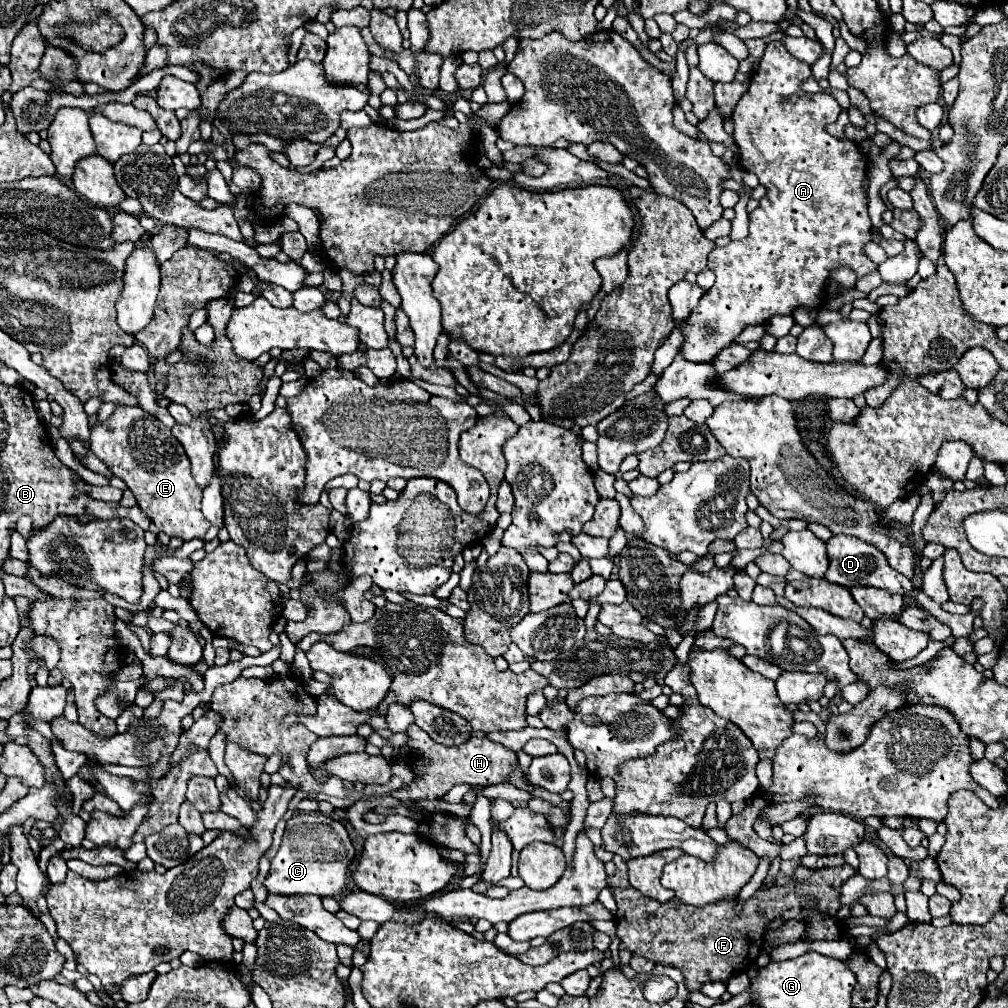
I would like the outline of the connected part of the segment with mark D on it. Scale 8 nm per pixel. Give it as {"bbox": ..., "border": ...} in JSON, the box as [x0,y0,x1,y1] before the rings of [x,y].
{"bbox":[825,536,915,598],"border":[[[831,536],[827,540],[827,554],[829,554],[829,568],[825,572],[825,580],[831,584],[839,584],[839,586],[875,586],[875,588],[883,588],[895,594],[903,594],[903,596],[911,596],[913,598],[913,590],[915,586],[911,584],[911,580],[903,578],[903,574],[899,574],[897,570],[893,570],[887,564],[887,558],[871,544],[859,542],[853,536]]]}

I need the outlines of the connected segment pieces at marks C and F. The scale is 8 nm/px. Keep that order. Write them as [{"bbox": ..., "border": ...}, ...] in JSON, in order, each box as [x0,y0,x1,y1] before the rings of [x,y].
[{"bbox":[263,812,355,896],"border":[[[321,812],[297,814],[287,822],[283,842],[271,860],[271,868],[263,886],[269,894],[281,896],[341,896],[353,858],[355,848],[345,826],[339,820],[333,820],[331,816],[325,816]]]},{"bbox":[607,858,855,990],"border":[[[615,858],[615,866],[615,874],[607,878],[607,886],[617,902],[617,936],[621,938],[621,948],[655,964],[677,966],[685,974],[689,990],[701,990],[705,982],[727,984],[733,974],[747,970],[747,962],[753,962],[761,952],[765,930],[777,918],[805,922],[807,930],[803,932],[803,938],[807,942],[839,940],[841,934],[831,934],[831,918],[835,918],[841,908],[839,896],[843,882],[855,874],[849,864],[821,870],[809,870],[799,864],[791,876],[779,872],[771,888],[759,888],[743,904],[743,910],[735,912],[737,898],[715,902],[701,910],[685,906],[683,902],[677,902],[677,898],[665,904],[653,902],[653,898],[645,898],[629,886],[627,864],[623,858]]]}]

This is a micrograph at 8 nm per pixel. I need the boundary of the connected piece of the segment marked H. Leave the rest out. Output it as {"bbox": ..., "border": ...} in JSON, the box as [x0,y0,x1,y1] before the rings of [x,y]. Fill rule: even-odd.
{"bbox":[389,724,519,802],"border":[[[415,724],[407,728],[407,746],[409,746],[409,758],[417,764],[417,760],[425,762],[421,776],[413,778],[411,784],[405,784],[399,790],[389,792],[389,796],[405,802],[405,800],[437,800],[443,794],[447,794],[455,784],[471,784],[471,786],[489,786],[489,784],[501,784],[509,780],[511,770],[519,770],[519,762],[513,750],[499,746],[491,742],[489,738],[469,738],[461,746],[443,746],[429,738],[429,734]]]}

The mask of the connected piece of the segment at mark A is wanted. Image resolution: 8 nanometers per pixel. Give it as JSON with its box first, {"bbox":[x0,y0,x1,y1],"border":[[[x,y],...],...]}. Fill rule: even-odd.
{"bbox":[679,40,877,364],"border":[[[775,40],[771,44],[767,44],[765,48],[765,54],[761,58],[761,64],[757,68],[757,74],[751,78],[751,86],[749,90],[741,96],[741,100],[737,102],[735,110],[733,110],[733,122],[735,122],[735,132],[733,132],[733,138],[735,138],[735,144],[739,146],[739,166],[747,172],[753,172],[761,186],[767,188],[767,194],[761,198],[759,206],[749,214],[749,234],[747,238],[743,240],[731,240],[727,246],[723,248],[715,248],[711,254],[709,254],[709,268],[715,272],[717,280],[715,284],[705,292],[705,296],[699,300],[699,304],[695,306],[695,310],[689,314],[689,318],[681,324],[681,334],[683,334],[683,344],[679,348],[679,352],[683,354],[685,360],[689,362],[701,362],[701,364],[709,364],[713,362],[713,358],[717,358],[717,350],[723,350],[725,346],[729,346],[729,342],[735,342],[735,338],[747,328],[747,326],[755,326],[755,324],[765,324],[771,316],[777,316],[777,314],[793,314],[795,308],[821,308],[823,306],[823,292],[825,292],[825,282],[829,278],[829,272],[837,266],[851,266],[855,270],[855,274],[861,278],[861,276],[867,276],[869,272],[877,270],[877,266],[863,254],[863,246],[871,240],[871,220],[869,220],[869,214],[867,214],[867,202],[865,202],[865,194],[863,194],[863,178],[865,178],[865,168],[867,168],[867,158],[865,154],[859,150],[857,144],[853,142],[843,142],[843,140],[837,140],[833,138],[831,134],[827,134],[825,126],[827,124],[833,124],[839,114],[841,114],[841,106],[837,104],[837,100],[827,94],[827,92],[817,92],[817,94],[805,94],[801,92],[801,84],[811,76],[811,66],[805,66],[805,62],[793,58],[785,46]]]}

